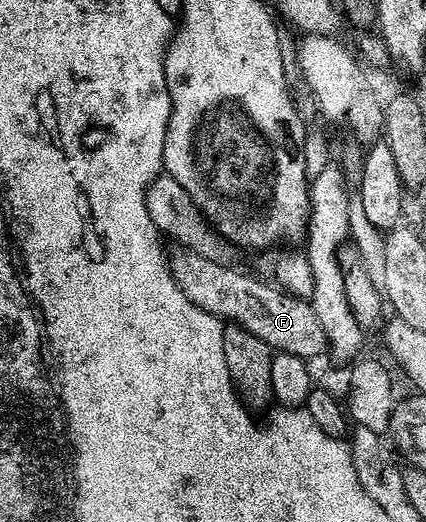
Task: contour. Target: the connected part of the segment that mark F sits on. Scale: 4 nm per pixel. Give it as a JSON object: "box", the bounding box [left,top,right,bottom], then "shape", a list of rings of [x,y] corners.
{"box":[170,251,326,359],"shape":[[[180,251],[177,257],[171,258],[170,264],[172,278],[195,305],[213,313],[217,319],[246,327],[246,331],[258,335],[258,339],[265,341],[273,351],[293,353],[305,359],[326,353],[326,331],[322,329],[311,300],[294,297],[271,280],[259,281],[252,273],[227,269],[227,264],[211,261],[191,251]]]}

